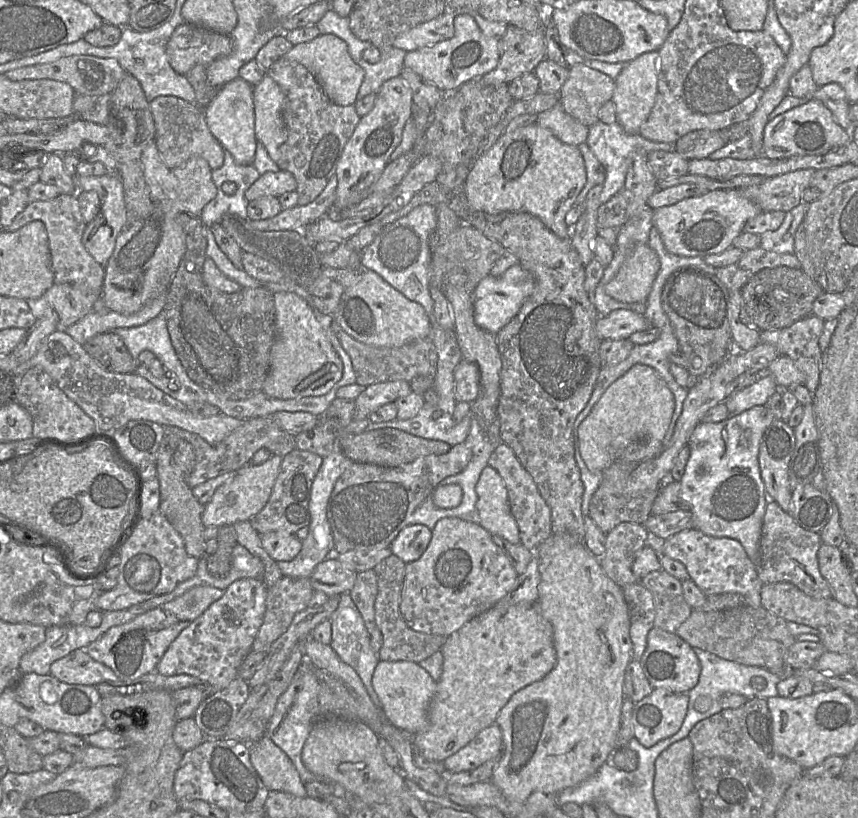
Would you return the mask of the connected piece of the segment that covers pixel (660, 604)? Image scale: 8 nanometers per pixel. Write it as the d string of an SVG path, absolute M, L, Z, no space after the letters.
M659 569L647 574L641 582L654 599L654 627L676 633L693 611L684 599L682 581L664 569Z

